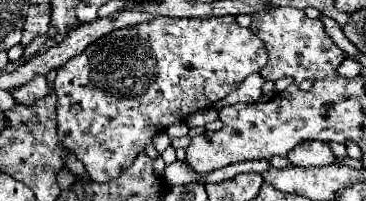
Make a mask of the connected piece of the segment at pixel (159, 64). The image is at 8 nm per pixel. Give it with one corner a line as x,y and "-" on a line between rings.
159,16
151,22
129,26
125,30
113,30
93,44
89,44
79,56
73,56
57,70
57,122
59,140
85,164
93,182
109,182
121,176
133,160
145,152
145,146
157,132
177,120
185,120
197,110
211,108
217,100
225,98
253,72
259,72
267,64
267,52
263,40
249,28
239,26
233,16
221,18
167,18

